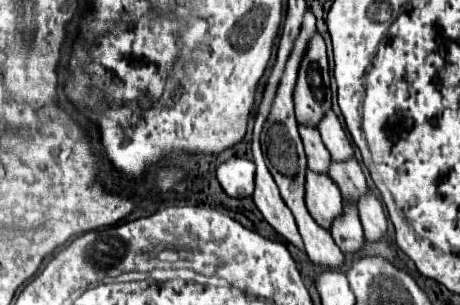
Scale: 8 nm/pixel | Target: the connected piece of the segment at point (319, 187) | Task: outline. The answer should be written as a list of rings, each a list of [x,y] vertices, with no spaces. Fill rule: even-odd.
[[[315,171],[305,173],[305,203],[311,217],[321,227],[329,229],[329,221],[341,213],[341,201],[341,191],[329,175]]]

